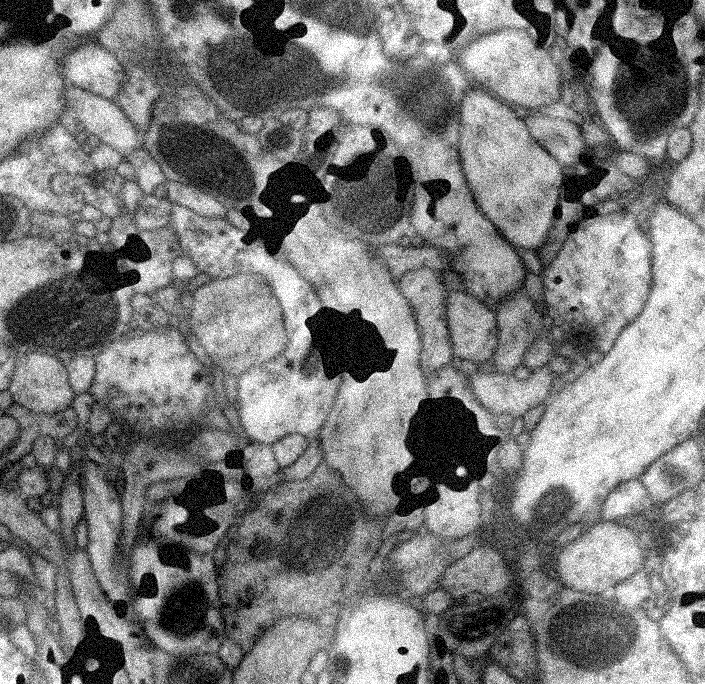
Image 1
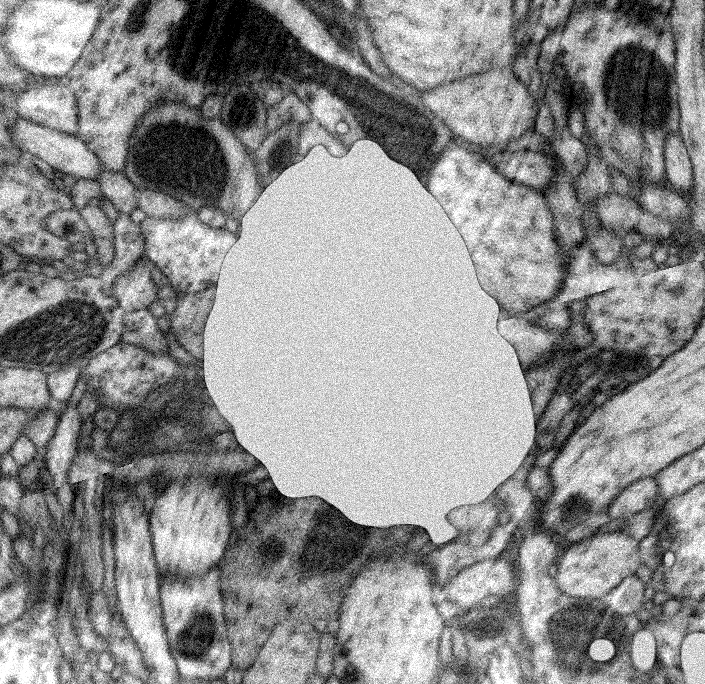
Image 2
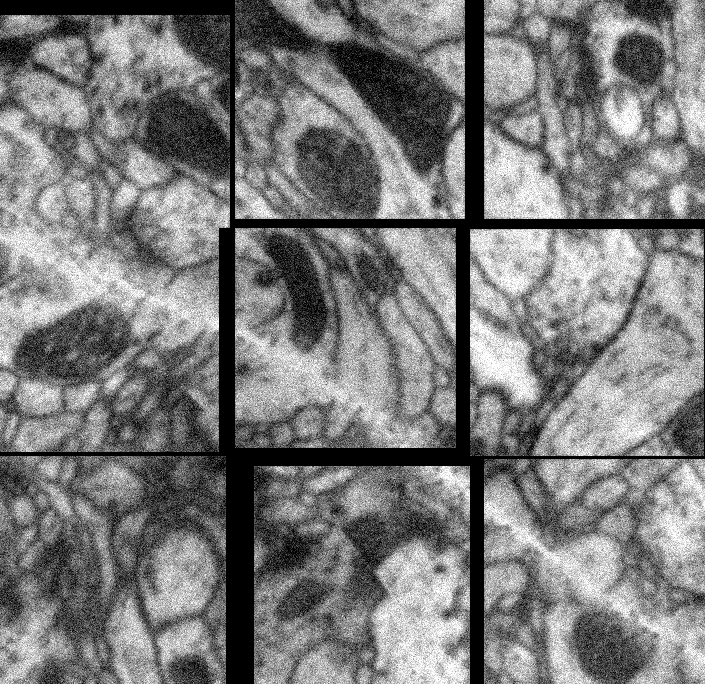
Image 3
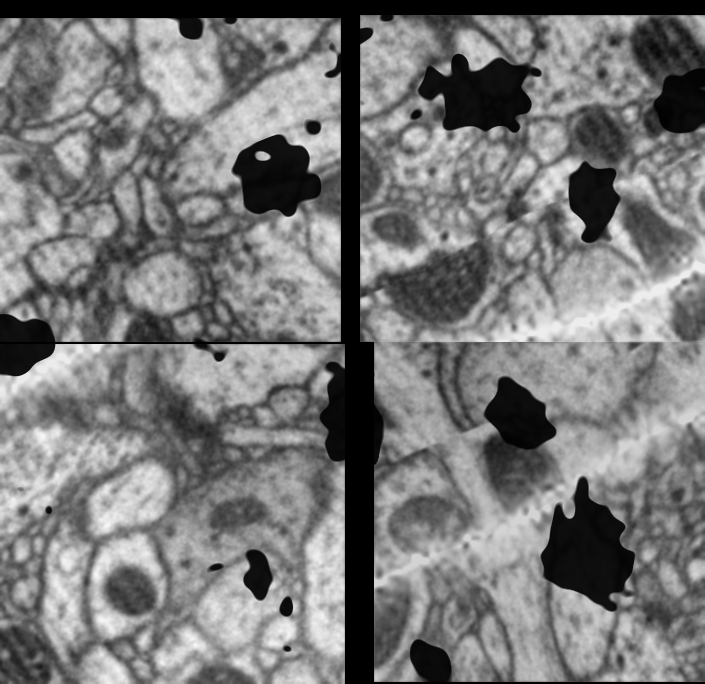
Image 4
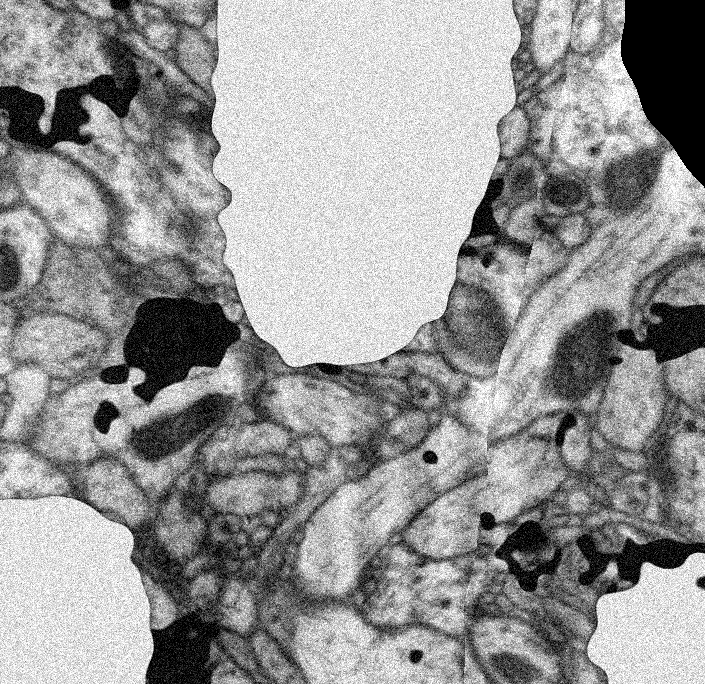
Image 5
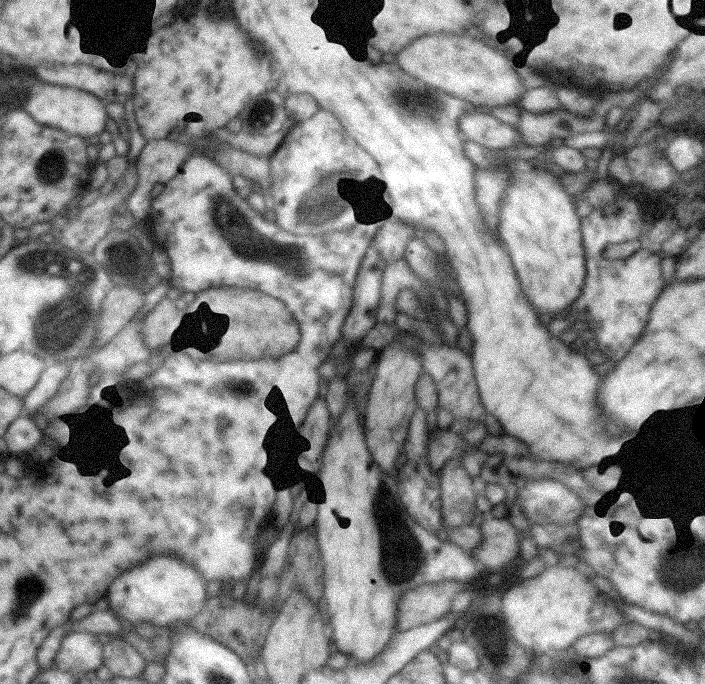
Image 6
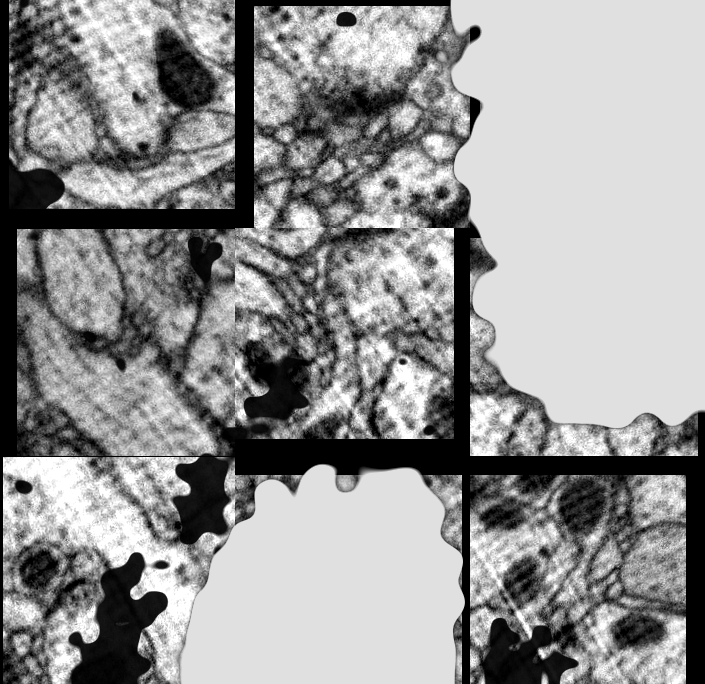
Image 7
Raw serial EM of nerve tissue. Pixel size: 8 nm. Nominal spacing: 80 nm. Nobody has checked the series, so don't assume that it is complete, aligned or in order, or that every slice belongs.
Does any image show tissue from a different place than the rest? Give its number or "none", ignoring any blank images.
none

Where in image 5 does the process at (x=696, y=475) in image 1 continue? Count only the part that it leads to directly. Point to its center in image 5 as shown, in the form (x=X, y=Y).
(x=273, y=663)

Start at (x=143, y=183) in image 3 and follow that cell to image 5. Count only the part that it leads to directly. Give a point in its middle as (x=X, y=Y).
(x=506, y=131)

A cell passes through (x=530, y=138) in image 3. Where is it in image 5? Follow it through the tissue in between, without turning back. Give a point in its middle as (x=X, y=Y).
(x=574, y=443)

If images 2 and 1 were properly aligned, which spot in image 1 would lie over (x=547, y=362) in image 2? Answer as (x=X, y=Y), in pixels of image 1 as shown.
(x=515, y=330)

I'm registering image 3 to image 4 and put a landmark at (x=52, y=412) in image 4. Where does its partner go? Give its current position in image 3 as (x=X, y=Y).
(x=69, y=518)

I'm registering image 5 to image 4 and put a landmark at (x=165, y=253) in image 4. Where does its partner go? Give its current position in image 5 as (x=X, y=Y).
(x=174, y=603)

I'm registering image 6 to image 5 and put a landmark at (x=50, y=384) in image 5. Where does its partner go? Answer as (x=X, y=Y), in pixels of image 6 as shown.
(x=330, y=669)

